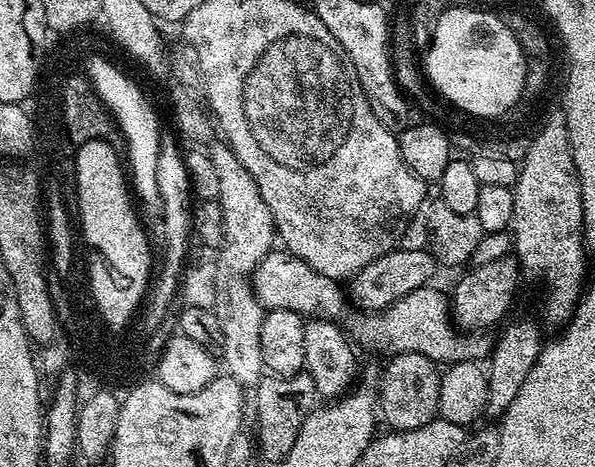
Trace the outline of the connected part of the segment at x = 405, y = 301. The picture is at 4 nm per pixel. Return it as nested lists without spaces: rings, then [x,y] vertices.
[[[427,285],[400,297],[392,306],[377,313],[367,313],[361,309],[351,310],[351,315],[344,322],[349,338],[359,348],[367,347],[370,351],[397,353],[411,351],[424,353],[424,357],[434,360],[439,365],[482,361],[491,354],[492,343],[478,333],[463,333],[452,322],[452,303],[434,288]]]

